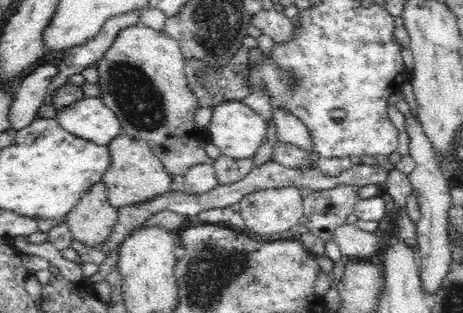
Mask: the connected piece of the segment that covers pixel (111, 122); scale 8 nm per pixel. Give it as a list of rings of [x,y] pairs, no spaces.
[[[85,96],[57,111],[55,119],[64,130],[94,144],[106,146],[116,136],[123,134],[120,120],[100,97]]]

